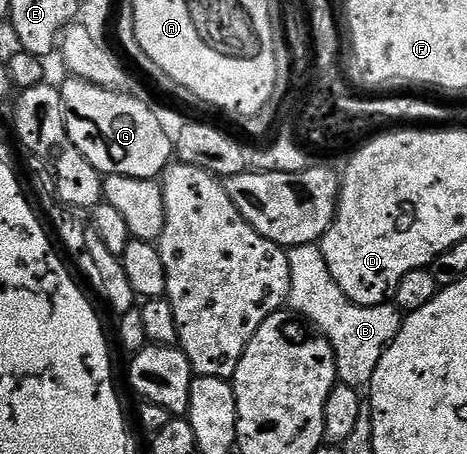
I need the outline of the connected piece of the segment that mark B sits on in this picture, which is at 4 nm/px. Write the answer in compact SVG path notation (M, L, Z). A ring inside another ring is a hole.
M311 246L290 247L287 259L291 269L290 309L307 319L318 328L320 334L327 337L335 353L335 373L342 385L370 387L373 372L377 372L381 356L385 356L385 348L389 348L401 328L404 311L394 304L362 306L349 300L349 296L341 292L337 280L333 280L322 254L313 252Z

